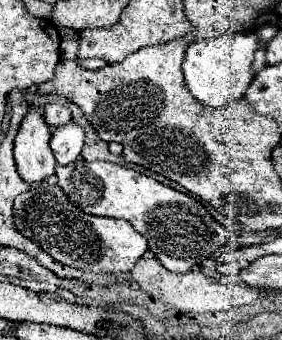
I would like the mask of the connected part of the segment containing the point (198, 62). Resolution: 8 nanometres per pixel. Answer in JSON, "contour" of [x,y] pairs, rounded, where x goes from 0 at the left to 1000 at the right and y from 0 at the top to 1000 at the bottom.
{"contour":[[[844,94],[823,106],[780,106],[745,118],[702,118],[674,129],[674,194],[652,194],[652,235],[674,276],[716,306],[780,318],[851,282],[894,235],[894,182],[901,182],[901,124],[915,141],[915,106],[901,94]]]}

